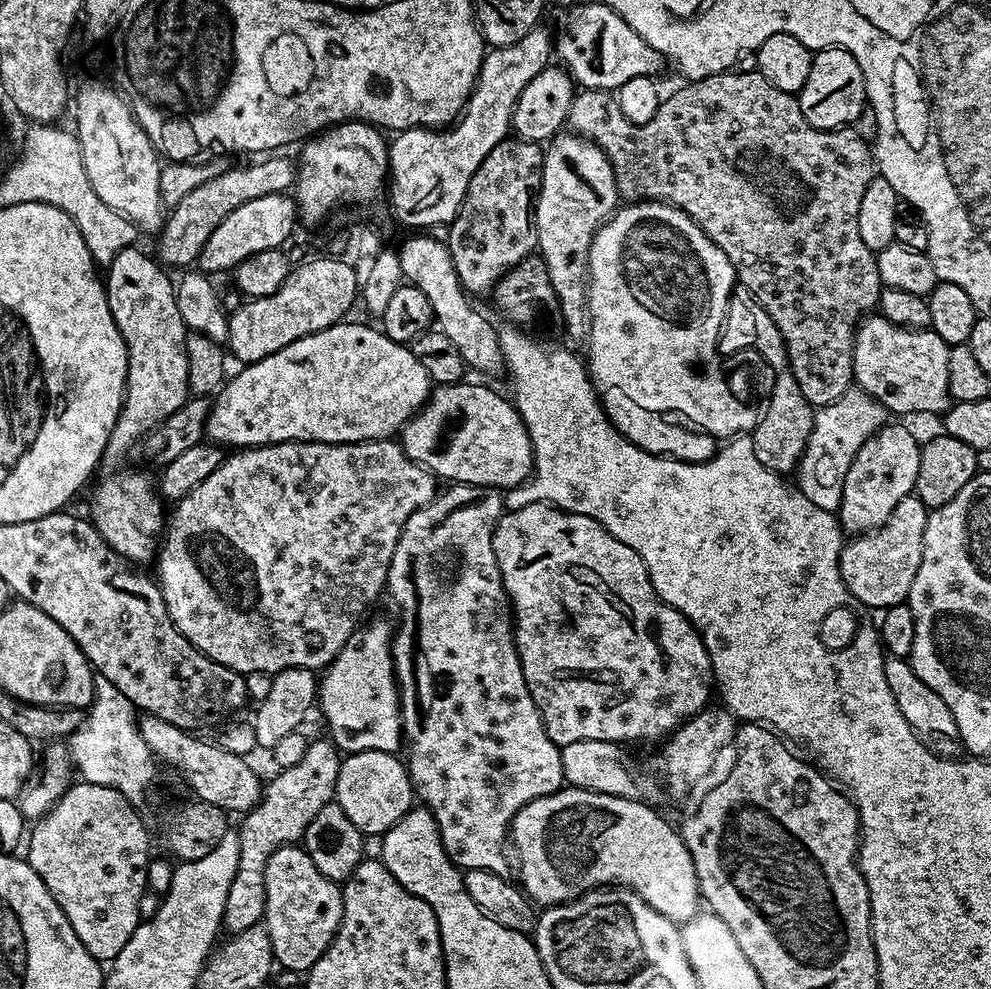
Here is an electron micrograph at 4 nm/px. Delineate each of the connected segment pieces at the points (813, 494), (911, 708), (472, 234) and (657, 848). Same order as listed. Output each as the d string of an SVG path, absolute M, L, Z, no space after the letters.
M849 390L834 402L815 413L812 421L812 433L806 442L806 450L798 465L798 487L814 506L822 506L822 510L836 512L842 502L842 486L846 478L846 470L850 470L852 460L858 450L873 432L883 428L890 413L872 396L859 390Z
M885 655L884 673L886 674L886 686L890 686L890 694L894 694L894 702L898 702L898 710L902 710L902 718L910 722L914 734L936 756L956 758L961 755L962 744L957 737L958 722L954 722L954 714L950 714L950 706L942 702L942 694L934 694L918 674L914 674L911 659L902 656Z
M519 138L502 141L474 170L458 214L447 225L446 243L465 292L487 297L515 264L537 251L534 201L540 191L544 148Z
M565 786L559 792L549 796L534 798L534 802L526 802L526 806L522 806L522 810L518 810L518 814L513 818L510 829L511 847L516 847L516 852L520 855L520 880L518 879L518 884L524 895L532 901L533 905L551 906L553 904L571 904L579 896L585 896L587 892L594 892L597 888L619 886L629 888L631 892L638 894L638 898L642 898L642 902L646 902L651 908L658 910L658 914L670 918L678 926L685 924L690 918L694 918L702 908L702 897L694 870L694 860L690 858L690 852L686 850L686 844L681 839L679 831L675 827L671 828L654 809L644 803L643 799L631 800L630 798L615 797L614 794L596 793L591 792L590 789L571 786Z

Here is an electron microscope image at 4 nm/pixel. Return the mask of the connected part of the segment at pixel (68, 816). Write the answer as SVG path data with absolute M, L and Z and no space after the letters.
M76 782L46 815L31 825L26 840L28 865L36 871L38 878L42 878L42 882L46 882L46 890L50 890L62 914L66 914L70 926L74 926L74 934L78 934L82 946L86 946L92 957L101 962L111 962L120 953L142 919L140 899L148 888L150 855L148 828L139 814L138 808L118 791Z

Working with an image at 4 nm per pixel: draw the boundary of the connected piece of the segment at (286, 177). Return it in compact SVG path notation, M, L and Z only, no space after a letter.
M272 154L257 160L260 160L257 164L244 164L241 168L225 167L217 176L202 182L202 186L190 190L186 198L171 205L164 226L158 233L160 241L156 244L155 255L161 265L169 269L180 268L179 270L195 265L206 242L210 242L210 234L218 230L218 222L222 222L230 210L238 210L242 202L250 202L266 194L287 193L295 185L296 164L288 161L284 154Z

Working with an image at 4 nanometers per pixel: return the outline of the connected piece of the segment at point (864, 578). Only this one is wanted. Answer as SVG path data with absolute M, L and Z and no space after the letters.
M915 496L902 498L894 506L894 514L872 532L856 534L840 549L840 577L842 582L869 610L883 610L907 601L914 574L922 566L922 538L926 534L929 508Z

